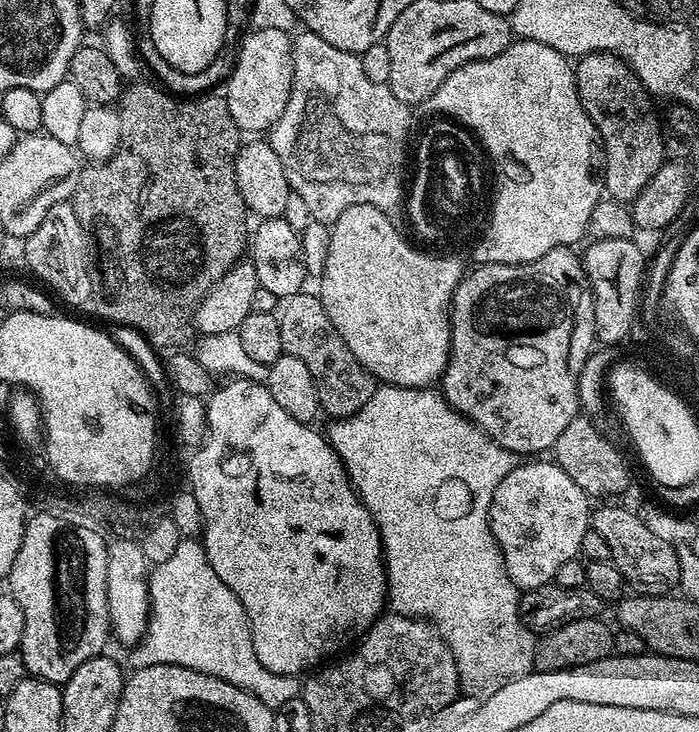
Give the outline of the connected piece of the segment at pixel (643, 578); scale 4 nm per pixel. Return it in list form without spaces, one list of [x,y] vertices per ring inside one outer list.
[[[622,506],[622,508],[593,507],[590,512],[590,528],[591,531],[602,534],[602,539],[605,540],[606,546],[610,546],[612,551],[611,561],[616,565],[617,570],[624,575],[625,585],[633,593],[641,596],[666,596],[677,591],[680,583],[677,545],[666,538],[658,538],[628,506]]]

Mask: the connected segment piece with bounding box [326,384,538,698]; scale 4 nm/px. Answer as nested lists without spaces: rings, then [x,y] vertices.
[[[380,384],[374,390],[370,402],[362,406],[362,410],[358,410],[352,416],[333,419],[331,423],[332,425],[326,428],[328,443],[332,445],[338,458],[344,463],[348,481],[352,483],[356,495],[360,497],[368,513],[372,515],[372,520],[380,532],[380,544],[384,547],[384,567],[388,570],[386,600],[391,611],[403,616],[414,616],[435,627],[440,637],[446,642],[448,649],[454,654],[454,662],[458,666],[460,675],[460,691],[463,695],[483,698],[490,694],[498,694],[502,686],[507,686],[510,682],[518,682],[518,678],[533,672],[536,666],[534,654],[538,636],[520,620],[521,593],[510,578],[510,574],[506,574],[500,548],[496,545],[492,527],[488,525],[488,511],[490,502],[494,498],[494,490],[498,490],[498,482],[502,482],[502,478],[506,478],[506,474],[510,474],[510,470],[518,463],[513,452],[499,448],[481,428],[471,424],[462,413],[455,412],[446,402],[443,391],[436,386],[403,388],[397,384]]]

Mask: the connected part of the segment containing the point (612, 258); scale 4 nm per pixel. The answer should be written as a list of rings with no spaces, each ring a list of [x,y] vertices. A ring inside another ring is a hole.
[[[606,238],[605,240],[592,240],[591,243],[589,243],[589,248],[585,250],[585,252],[582,252],[582,259],[584,261],[584,273],[586,273],[586,275],[588,275],[588,288],[590,291],[592,291],[592,301],[594,302],[594,322],[596,323],[596,338],[597,341],[599,341],[599,343],[601,345],[604,346],[620,346],[623,341],[625,340],[625,338],[627,338],[627,336],[631,336],[633,335],[634,329],[632,328],[635,326],[636,324],[636,308],[637,308],[637,312],[638,312],[638,305],[641,303],[642,300],[642,285],[645,283],[646,280],[646,257],[644,254],[644,250],[643,248],[640,248],[636,245],[636,243],[634,243],[632,240],[623,240],[622,238]]]

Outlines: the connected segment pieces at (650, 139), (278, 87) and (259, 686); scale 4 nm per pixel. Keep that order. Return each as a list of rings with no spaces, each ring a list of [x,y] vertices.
[[[591,52],[579,57],[574,71],[582,106],[604,143],[603,191],[613,200],[631,202],[666,163],[666,136],[660,133],[660,120],[652,109],[653,97],[645,92],[628,63],[614,52]]]
[[[252,28],[241,39],[239,52],[234,56],[232,70],[226,81],[228,89],[222,92],[222,99],[230,110],[230,118],[234,118],[241,133],[267,133],[274,122],[282,118],[282,110],[286,110],[286,102],[290,102],[290,86],[294,74],[292,41],[293,37],[287,32],[261,28]]]
[[[181,539],[178,550],[151,569],[148,606],[148,627],[131,649],[133,669],[159,664],[186,666],[246,690],[273,710],[301,695],[300,676],[274,674],[274,670],[266,670],[258,662],[246,610],[234,590],[214,574],[214,566],[210,566],[199,539]]]

